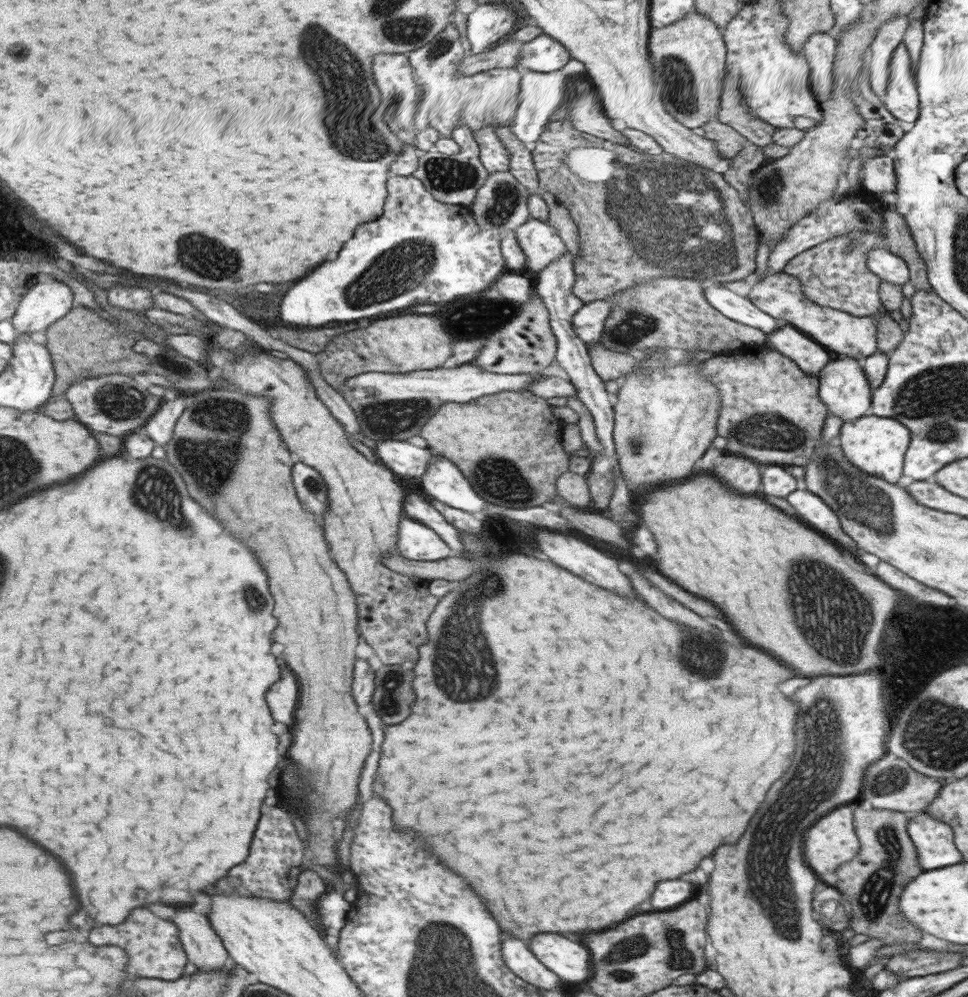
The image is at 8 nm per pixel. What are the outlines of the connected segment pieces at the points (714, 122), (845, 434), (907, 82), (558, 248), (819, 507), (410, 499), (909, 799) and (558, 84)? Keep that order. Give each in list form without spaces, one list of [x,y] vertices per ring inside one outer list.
[[[717,118],[709,119],[702,124],[703,137],[715,142],[715,149],[721,157],[730,159],[739,152],[747,140],[730,126],[719,122]]]
[[[869,413],[856,420],[844,422],[835,443],[839,444],[841,452],[851,466],[857,466],[869,476],[881,478],[889,484],[896,484],[903,473],[903,455],[909,441],[911,434],[901,422]]]
[[[903,42],[891,54],[889,80],[882,99],[885,110],[896,120],[910,125],[917,119],[919,98]]]
[[[527,219],[513,229],[513,235],[525,255],[523,272],[531,276],[539,276],[561,254],[565,254],[565,245],[555,229],[541,220]]]
[[[798,488],[795,492],[789,493],[785,498],[789,506],[793,508],[795,516],[801,518],[805,524],[809,524],[813,530],[819,530],[827,538],[833,538],[833,542],[849,552],[861,555],[864,552],[856,547],[853,539],[845,534],[840,526],[839,516],[824,503],[818,496],[807,492],[805,488]]]
[[[417,493],[409,494],[405,498],[404,509],[406,517],[424,523],[440,535],[441,540],[448,544],[449,550],[452,550],[449,556],[464,558],[464,545],[459,538],[460,531],[445,521],[441,513],[437,512],[423,497]]]
[[[887,754],[881,762],[875,762],[864,775],[865,790],[861,790],[865,804],[877,810],[891,810],[901,813],[923,812],[937,796],[943,782],[914,772],[899,758]]]
[[[571,59],[563,67],[546,73],[537,73],[533,71],[522,71],[519,81],[519,90],[515,115],[513,115],[513,124],[511,132],[520,142],[535,142],[548,119],[553,114],[561,101],[565,100],[566,91],[570,86],[570,80],[575,76],[582,76],[584,73],[583,64],[577,60]]]

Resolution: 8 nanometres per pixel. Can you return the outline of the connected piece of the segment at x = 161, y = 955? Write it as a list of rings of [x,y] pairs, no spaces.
[[[139,908],[129,916],[129,922],[121,926],[103,926],[95,928],[89,940],[95,946],[119,946],[129,954],[129,974],[143,976],[143,978],[159,978],[161,980],[175,981],[184,976],[189,956],[180,938],[181,932],[175,922],[163,920],[155,916],[149,908]]]

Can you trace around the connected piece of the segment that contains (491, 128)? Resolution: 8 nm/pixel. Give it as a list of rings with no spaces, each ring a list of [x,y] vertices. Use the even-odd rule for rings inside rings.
[[[491,123],[485,127],[473,129],[473,140],[479,148],[478,159],[488,174],[493,172],[505,172],[509,168],[509,153],[503,147],[503,143],[497,139],[497,126],[505,126],[505,123]]]

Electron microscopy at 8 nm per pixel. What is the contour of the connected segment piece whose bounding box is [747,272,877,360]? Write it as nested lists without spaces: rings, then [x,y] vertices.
[[[777,272],[755,282],[747,298],[759,310],[781,320],[782,323],[790,324],[799,332],[823,346],[826,351],[835,352],[837,357],[860,360],[877,351],[875,337],[877,317],[873,317],[873,315],[857,317],[847,314],[845,311],[819,306],[819,304],[805,299],[800,289],[801,284],[795,278]]]

